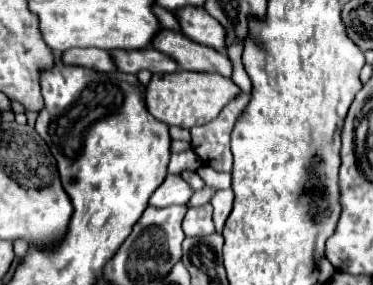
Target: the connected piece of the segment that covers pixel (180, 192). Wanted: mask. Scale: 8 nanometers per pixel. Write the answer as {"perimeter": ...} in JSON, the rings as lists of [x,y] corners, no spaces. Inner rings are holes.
{"perimeter":[[[167,175],[163,185],[151,195],[149,203],[153,207],[167,207],[167,205],[187,205],[195,191],[181,175]]]}

